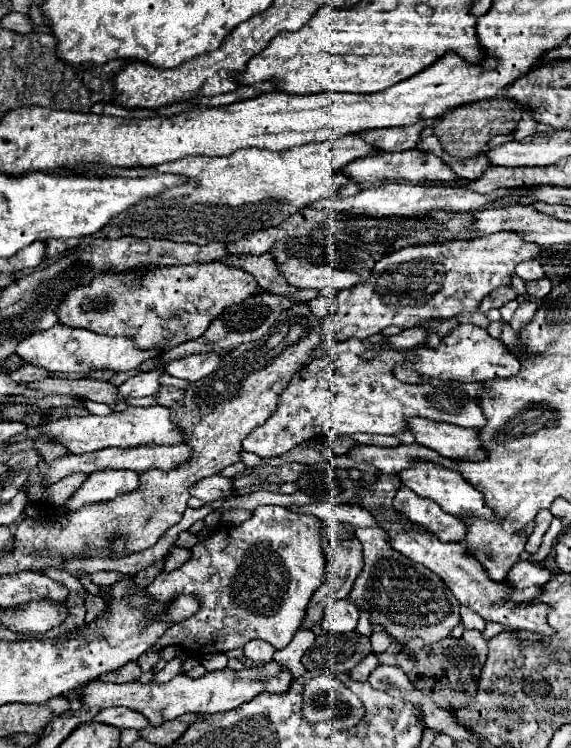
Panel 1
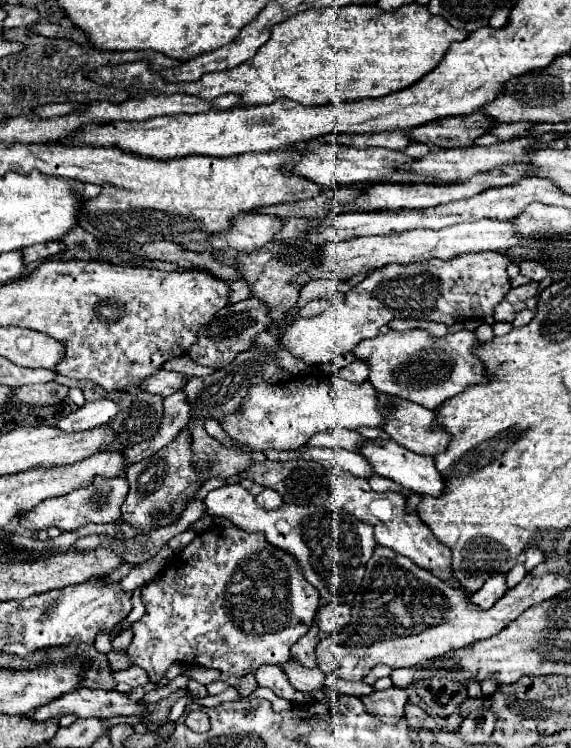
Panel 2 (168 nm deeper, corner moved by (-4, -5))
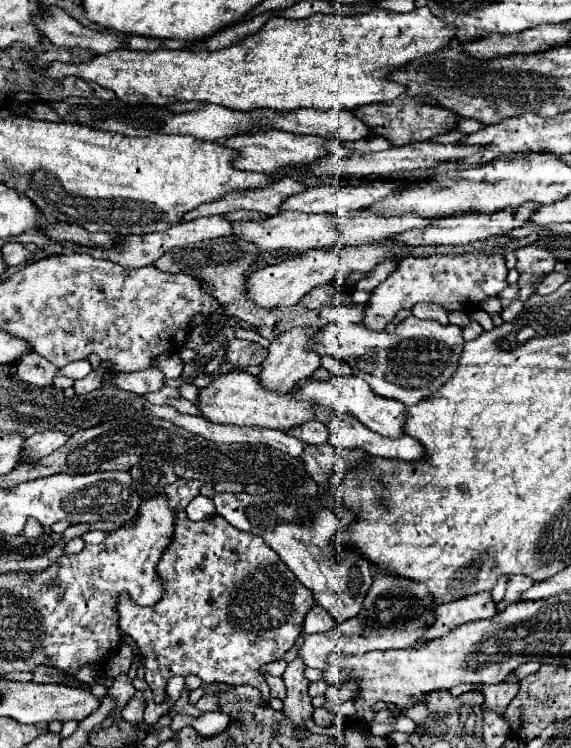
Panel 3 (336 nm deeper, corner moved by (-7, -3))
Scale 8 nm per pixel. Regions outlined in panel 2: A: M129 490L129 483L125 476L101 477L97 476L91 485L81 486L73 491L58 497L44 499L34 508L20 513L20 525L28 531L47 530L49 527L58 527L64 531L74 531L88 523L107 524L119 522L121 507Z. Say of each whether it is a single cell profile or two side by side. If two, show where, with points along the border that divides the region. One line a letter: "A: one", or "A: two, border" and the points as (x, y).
A: one

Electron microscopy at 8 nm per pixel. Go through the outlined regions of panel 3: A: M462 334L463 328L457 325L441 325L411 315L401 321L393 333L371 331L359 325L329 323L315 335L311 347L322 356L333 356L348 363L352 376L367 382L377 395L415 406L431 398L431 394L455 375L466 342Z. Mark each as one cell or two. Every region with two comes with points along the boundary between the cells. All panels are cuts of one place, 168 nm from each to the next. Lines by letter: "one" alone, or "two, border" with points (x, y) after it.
A: one

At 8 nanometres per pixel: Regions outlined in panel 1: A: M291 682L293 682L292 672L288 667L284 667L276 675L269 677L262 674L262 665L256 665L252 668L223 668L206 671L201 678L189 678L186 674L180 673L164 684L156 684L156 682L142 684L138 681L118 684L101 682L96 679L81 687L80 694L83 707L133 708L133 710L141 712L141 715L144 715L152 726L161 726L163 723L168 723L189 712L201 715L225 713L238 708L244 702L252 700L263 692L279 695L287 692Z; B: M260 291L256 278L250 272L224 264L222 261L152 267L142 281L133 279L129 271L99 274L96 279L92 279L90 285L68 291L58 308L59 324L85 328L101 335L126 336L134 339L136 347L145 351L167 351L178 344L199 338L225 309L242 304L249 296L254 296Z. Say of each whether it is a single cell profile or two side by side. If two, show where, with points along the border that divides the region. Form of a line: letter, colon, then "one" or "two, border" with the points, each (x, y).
A: one
B: one

